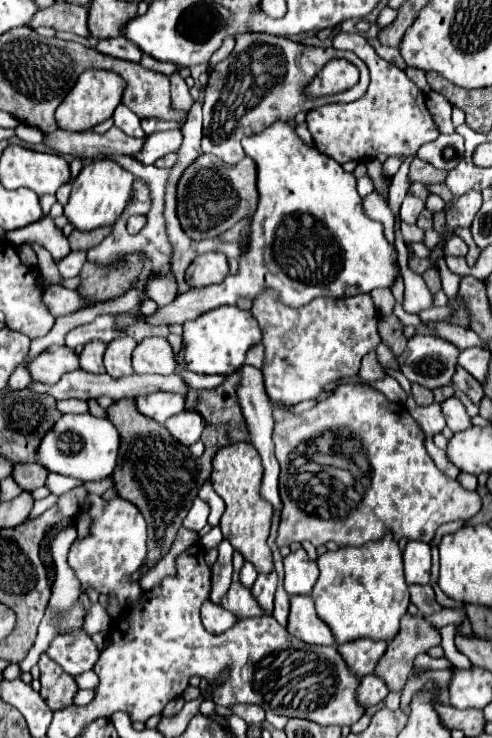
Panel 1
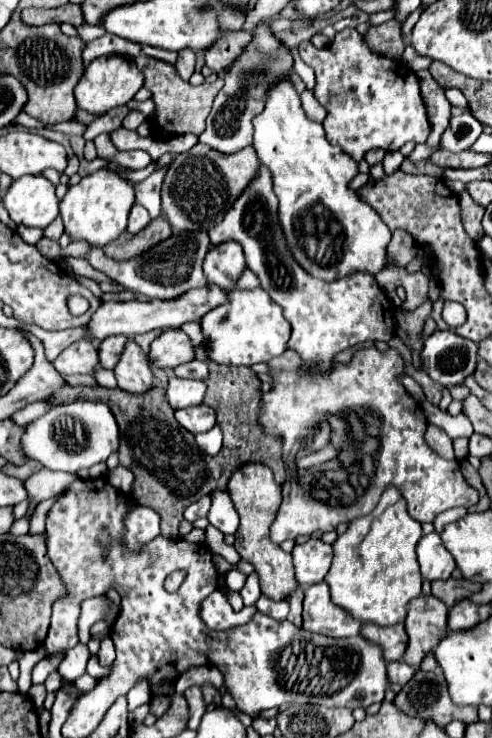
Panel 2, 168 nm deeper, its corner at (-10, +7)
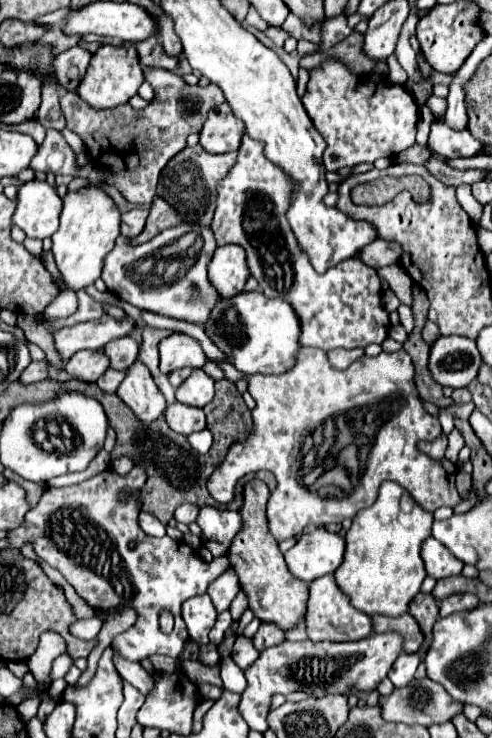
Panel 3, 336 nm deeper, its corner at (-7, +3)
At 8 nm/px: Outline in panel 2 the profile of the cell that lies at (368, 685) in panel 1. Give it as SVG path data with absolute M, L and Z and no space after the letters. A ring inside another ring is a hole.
M393 661L393 663L387 663L387 679L389 679L389 685L405 685L411 677L413 677L415 669L405 665L403 661Z

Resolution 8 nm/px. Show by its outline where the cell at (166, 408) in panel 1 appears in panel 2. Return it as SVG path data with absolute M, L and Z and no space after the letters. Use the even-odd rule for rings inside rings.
M169 377L167 385L167 401L173 409L185 409L191 405L199 405L205 395L205 381L195 381L195 379L179 379L179 377Z

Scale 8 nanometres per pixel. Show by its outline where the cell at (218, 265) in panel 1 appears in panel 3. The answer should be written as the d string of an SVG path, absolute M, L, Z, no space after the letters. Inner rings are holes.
M240 245L218 247L208 265L208 277L224 299L242 293L250 277L250 269L246 265L246 251Z

